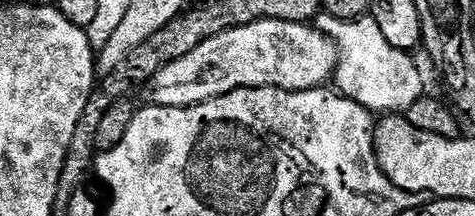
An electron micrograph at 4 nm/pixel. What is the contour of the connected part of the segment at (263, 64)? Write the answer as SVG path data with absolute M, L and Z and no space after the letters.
M254 21L226 29L221 35L213 35L189 51L189 55L181 55L181 59L160 65L153 77L141 87L141 93L147 105L164 105L170 109L199 105L214 97L232 93L234 89L288 89L296 93L326 86L335 76L336 64L335 44L310 24L297 21Z

